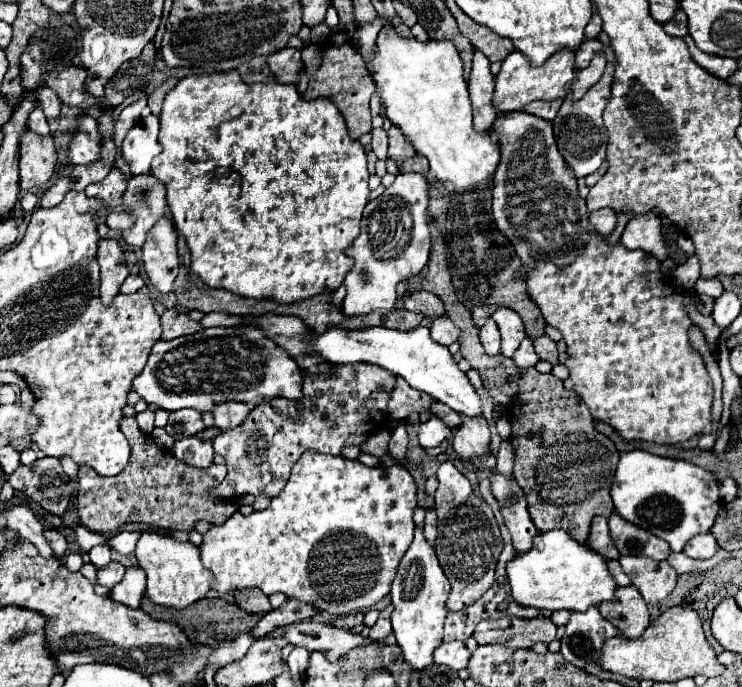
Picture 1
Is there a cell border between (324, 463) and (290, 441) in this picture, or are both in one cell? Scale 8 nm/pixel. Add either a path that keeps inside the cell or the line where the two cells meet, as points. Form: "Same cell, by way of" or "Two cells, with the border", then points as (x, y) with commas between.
Two cells, with the border (272, 497), (278, 496), (286, 487), (294, 464), (296, 464), (304, 452), (313, 450), (314, 452), (324, 454), (340, 455)

